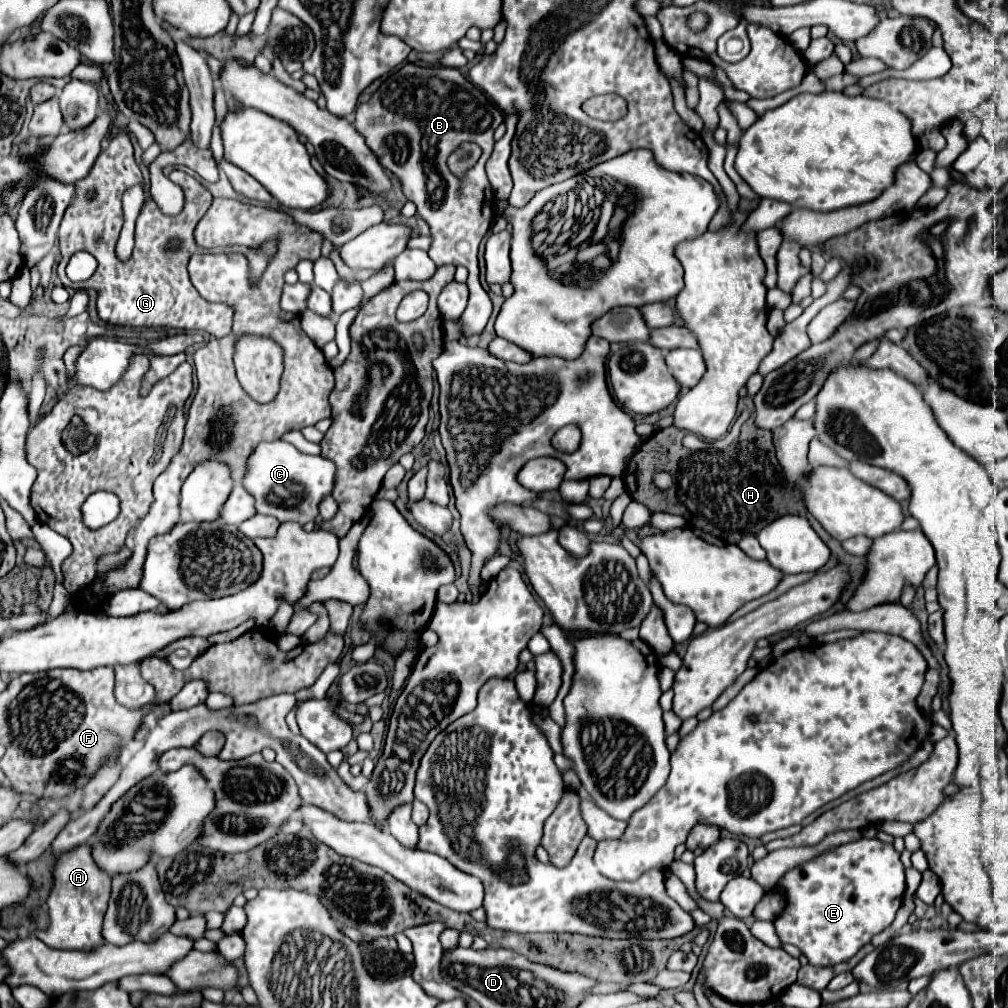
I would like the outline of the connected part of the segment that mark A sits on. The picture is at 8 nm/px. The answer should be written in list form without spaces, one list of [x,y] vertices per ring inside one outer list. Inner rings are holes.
[[[90,845],[74,847],[56,859],[52,869],[54,885],[48,895],[48,929],[36,931],[36,937],[58,949],[88,949],[102,945],[102,919],[110,897],[110,875],[100,869],[92,857]]]

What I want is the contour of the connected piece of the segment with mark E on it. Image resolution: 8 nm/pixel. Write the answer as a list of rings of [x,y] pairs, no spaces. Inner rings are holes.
[[[866,839],[840,845],[800,867],[788,871],[778,889],[786,895],[786,907],[778,921],[774,921],[776,933],[782,943],[796,945],[810,961],[810,965],[828,967],[854,957],[866,943],[872,941],[874,935],[888,929],[896,917],[896,911],[902,905],[902,895],[906,889],[904,881],[904,865],[900,861],[900,853],[890,845],[878,839]]]

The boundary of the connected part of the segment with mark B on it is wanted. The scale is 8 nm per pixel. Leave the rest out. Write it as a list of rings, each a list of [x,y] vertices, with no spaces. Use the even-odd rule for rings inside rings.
[[[408,63],[400,71],[392,73],[378,87],[378,91],[370,97],[368,103],[356,107],[356,119],[354,119],[356,131],[366,139],[366,145],[374,151],[380,165],[400,181],[402,193],[406,195],[406,199],[416,205],[418,215],[430,225],[432,245],[428,249],[428,257],[438,265],[446,265],[446,263],[464,265],[470,273],[468,275],[470,301],[468,301],[466,311],[462,313],[466,335],[482,333],[482,329],[486,327],[488,317],[492,313],[492,301],[478,279],[478,245],[480,245],[482,237],[486,235],[486,231],[490,229],[494,219],[495,196],[486,175],[485,165],[494,149],[492,135],[502,121],[504,121],[502,111],[478,87],[474,87],[458,69],[418,67],[412,63]],[[462,141],[474,141],[484,151],[478,165],[466,173],[466,183],[458,183],[458,179],[446,169],[448,155]]]

